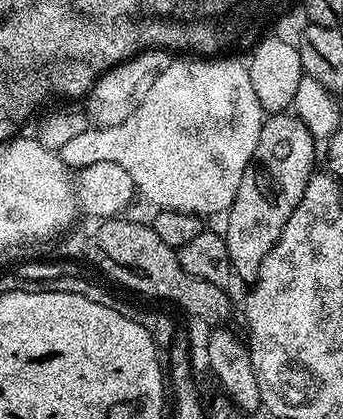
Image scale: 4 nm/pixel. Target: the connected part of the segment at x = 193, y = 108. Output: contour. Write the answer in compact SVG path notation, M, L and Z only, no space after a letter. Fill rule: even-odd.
M173 57L173 59L164 64L158 70L157 74L153 76L153 84L145 90L144 95L141 96L139 102L133 108L133 114L127 116L122 123L115 123L112 125L102 126L100 129L102 131L96 131L96 129L90 129L83 133L76 134L74 138L69 138L66 142L64 142L59 148L59 154L61 159L64 161L65 166L70 169L80 169L82 167L86 167L87 165L95 165L95 161L115 161L117 165L123 165L123 169L127 169L127 173L131 173L131 181L135 186L137 186L138 192L143 196L146 195L147 198L150 199L151 202L154 203L154 208L160 209L162 211L181 211L184 215L199 215L202 217L208 217L208 215L217 215L220 213L228 212L229 206L233 204L233 198L235 197L235 193L239 189L239 181L243 181L243 173L246 169L249 168L250 163L253 162L253 154L255 153L255 145L259 145L259 133L261 132L261 124L263 122L263 112L261 110L261 106L259 105L259 97L255 97L255 89L251 86L251 77L249 76L248 66L244 62L241 63L237 59L225 59L226 57Z

